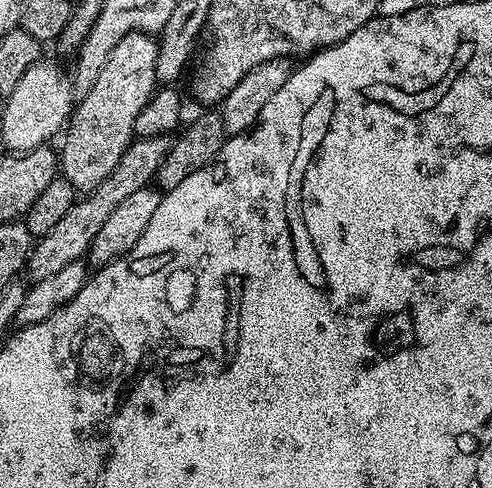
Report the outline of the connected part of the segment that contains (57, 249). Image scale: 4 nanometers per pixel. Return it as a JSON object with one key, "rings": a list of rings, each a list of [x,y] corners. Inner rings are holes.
{"rings":[[[171,136],[132,139],[131,144],[125,150],[125,154],[121,154],[121,162],[115,167],[113,174],[109,174],[109,178],[105,178],[105,182],[101,182],[101,186],[97,186],[82,198],[76,199],[75,204],[69,206],[69,211],[62,216],[61,222],[57,222],[57,226],[53,226],[53,230],[49,230],[49,234],[38,237],[29,257],[29,272],[32,272],[32,277],[48,276],[57,270],[64,269],[65,266],[69,266],[74,260],[83,260],[87,251],[91,249],[93,238],[97,238],[97,230],[101,230],[102,224],[109,219],[109,214],[113,214],[113,210],[117,210],[118,204],[124,198],[130,198],[136,190],[148,187],[158,177],[159,167],[165,162],[172,145]]]}

